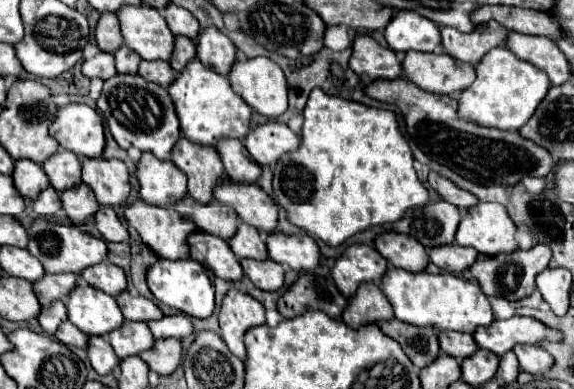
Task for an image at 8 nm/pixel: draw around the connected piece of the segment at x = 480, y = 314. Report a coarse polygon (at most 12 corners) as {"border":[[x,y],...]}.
{"border":[[389,267],[399,321],[473,333],[493,321],[479,285]]}

